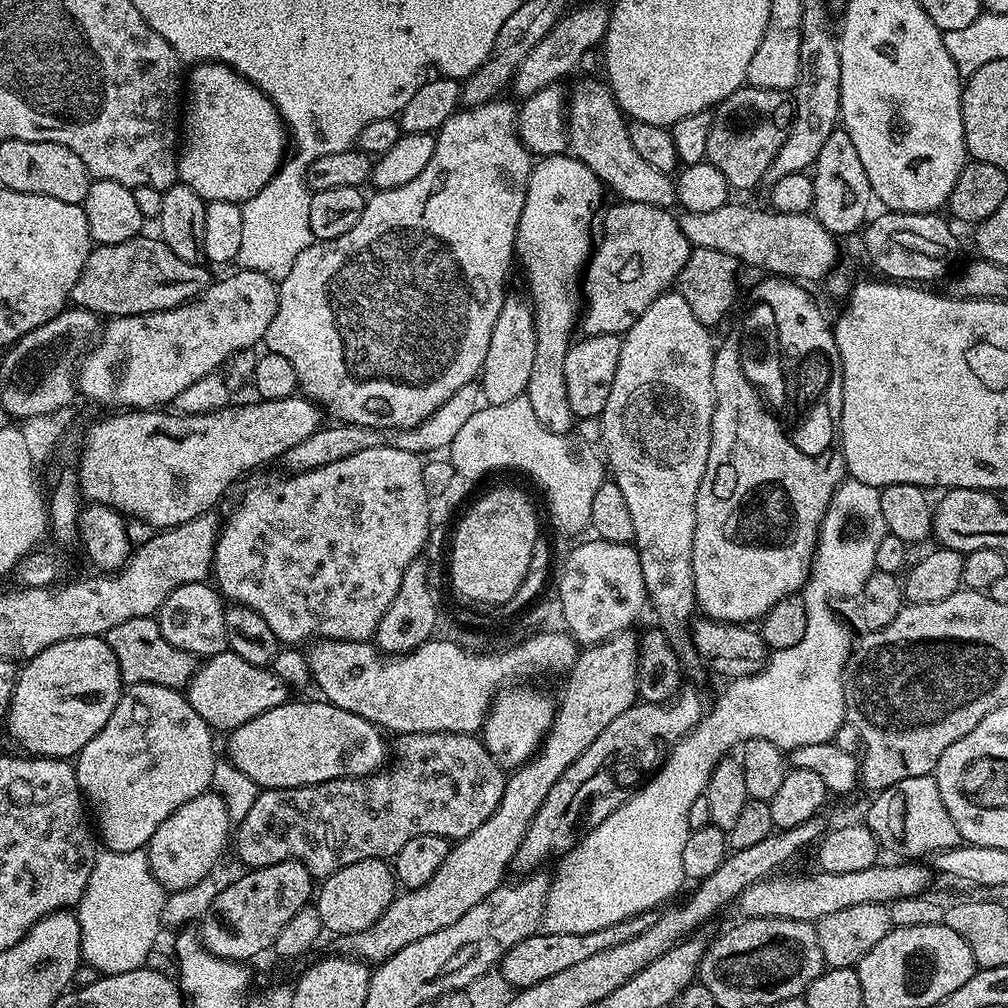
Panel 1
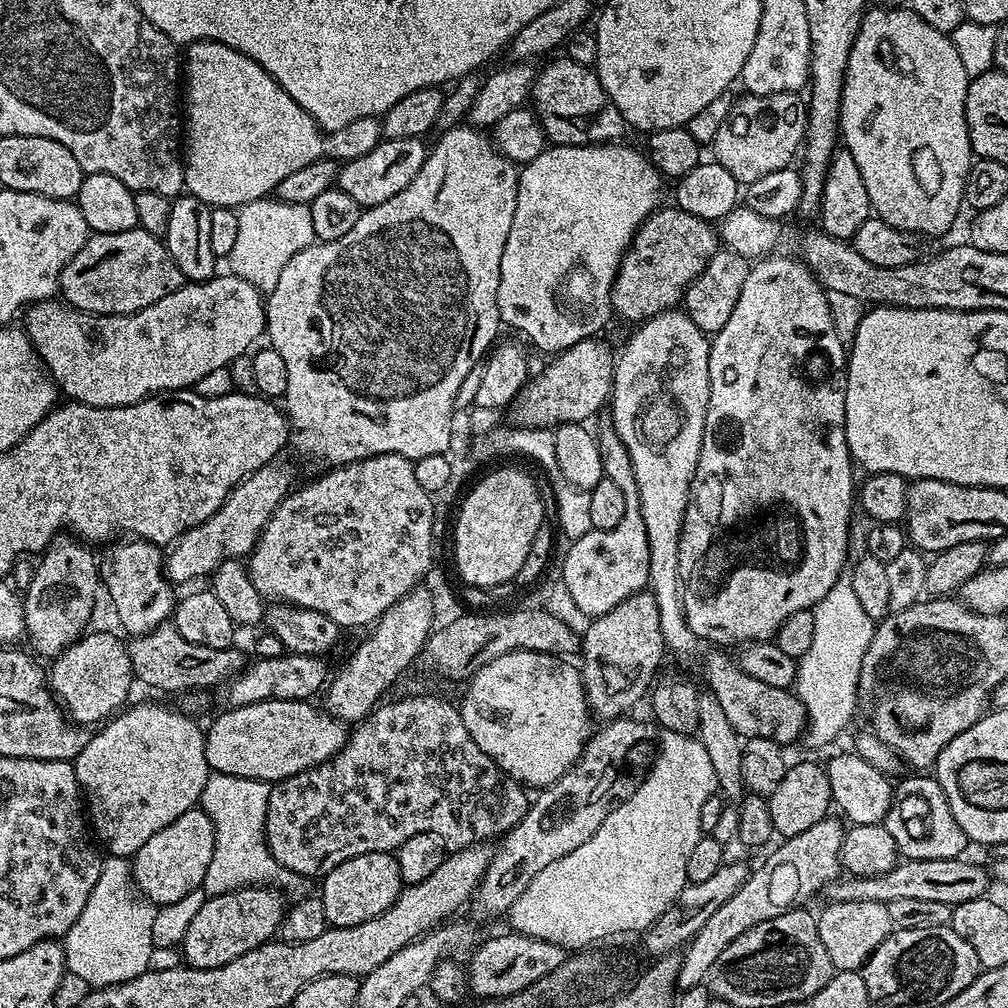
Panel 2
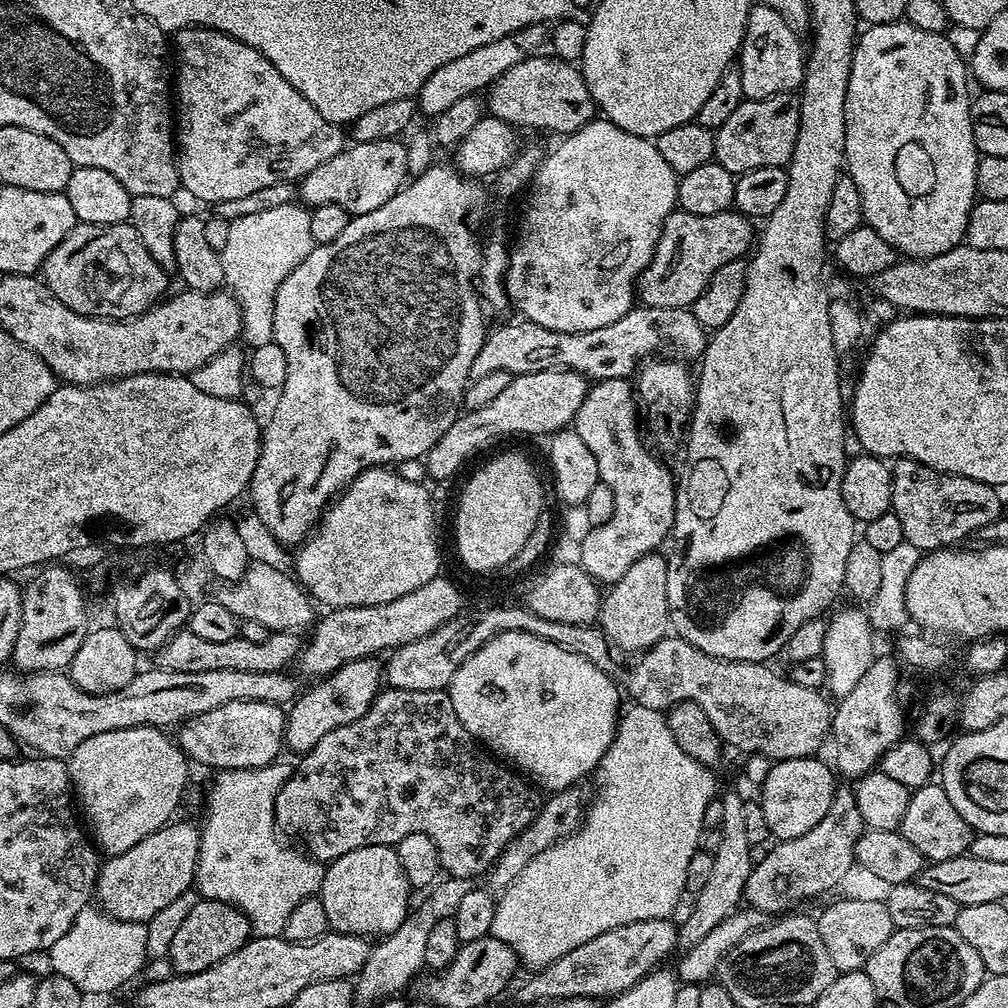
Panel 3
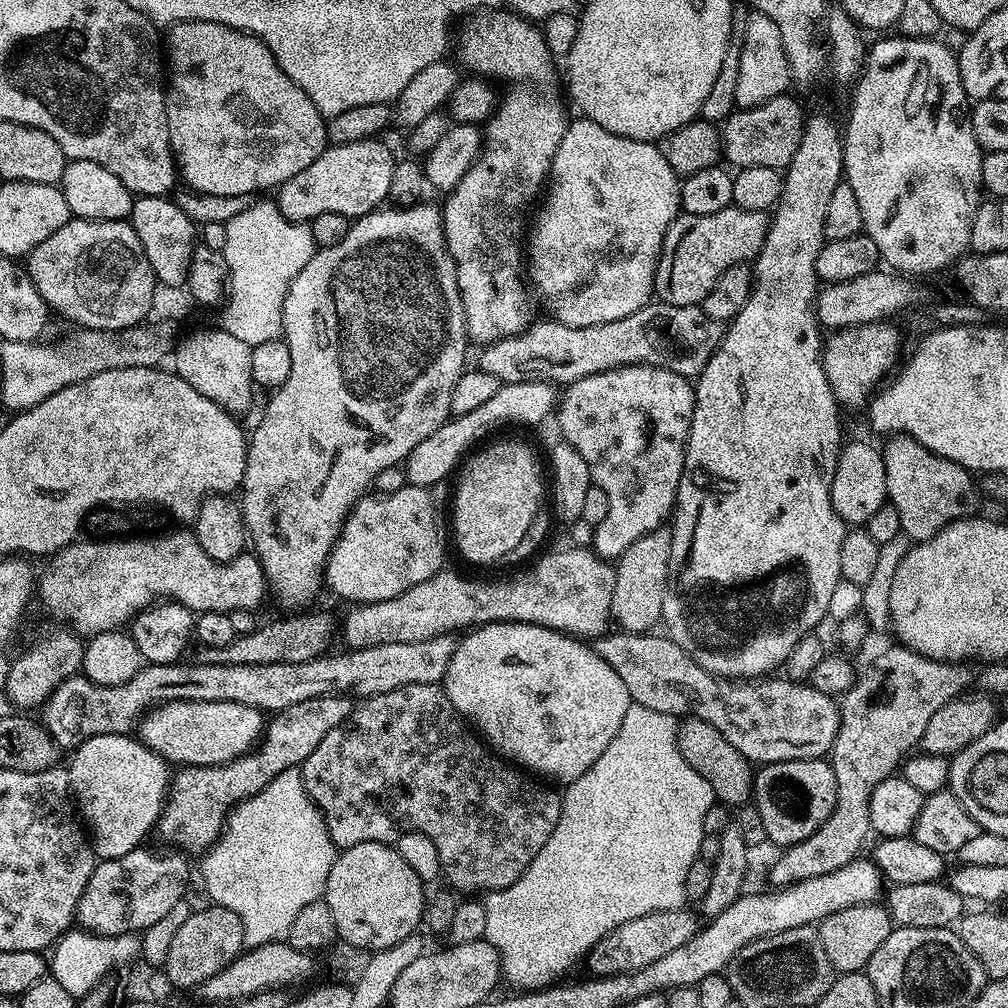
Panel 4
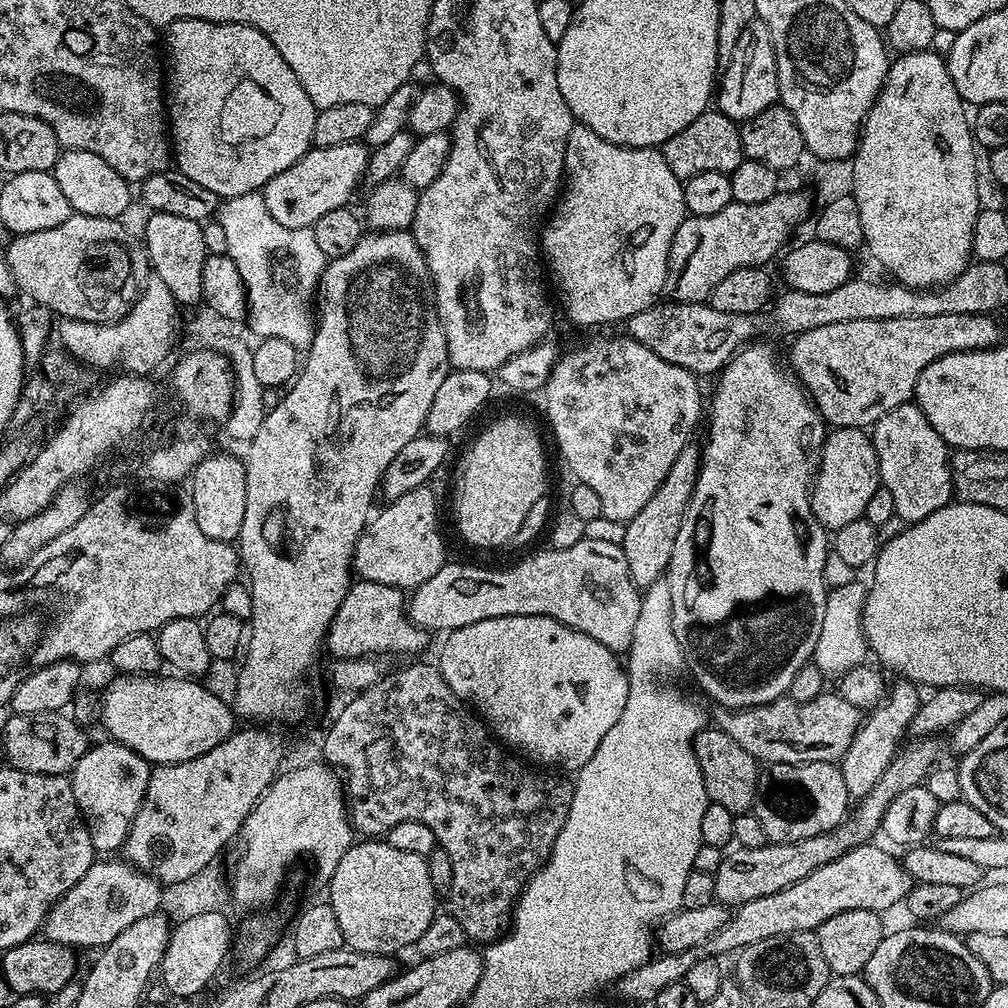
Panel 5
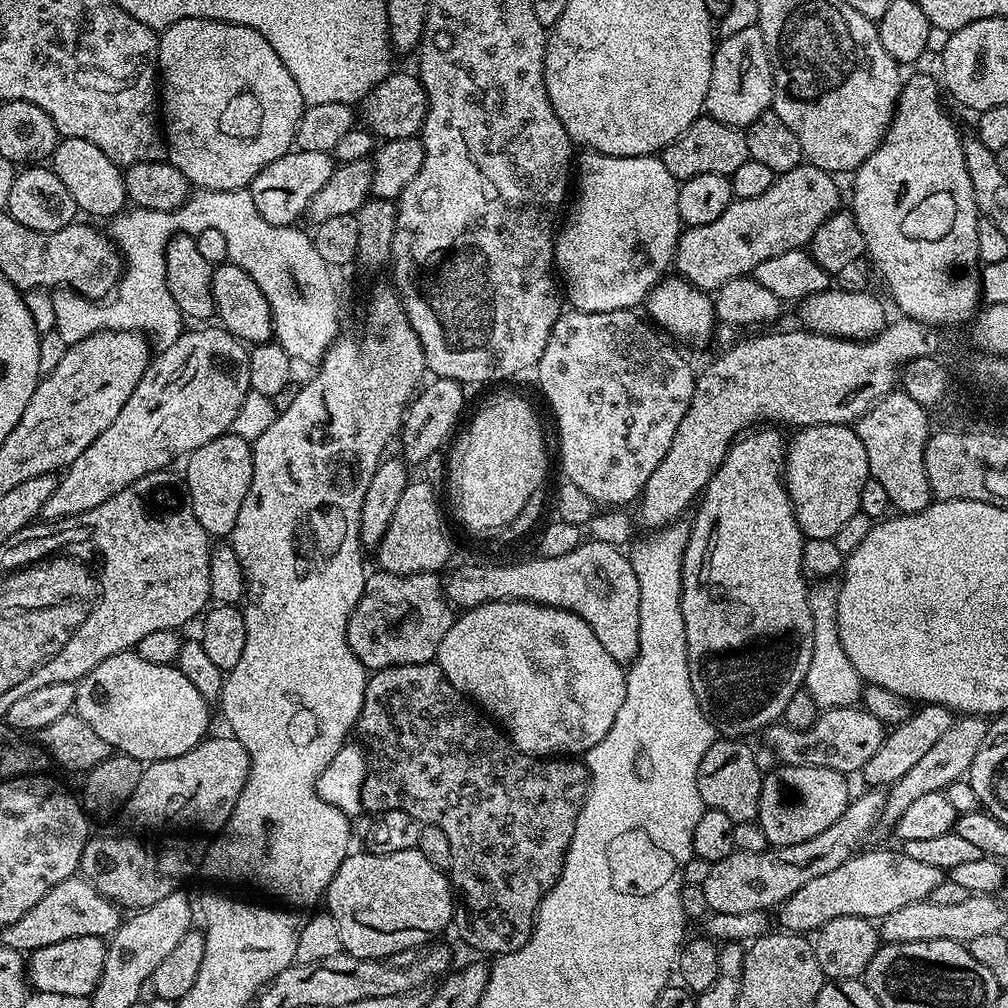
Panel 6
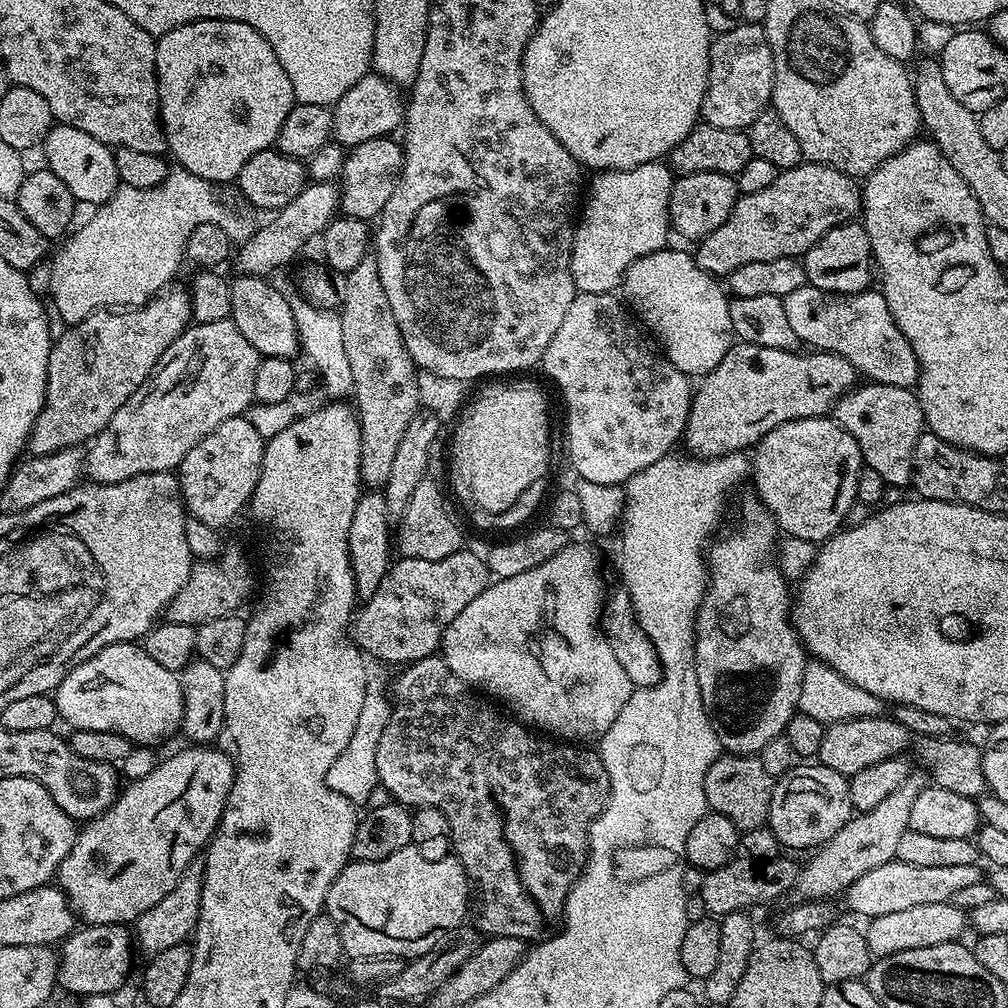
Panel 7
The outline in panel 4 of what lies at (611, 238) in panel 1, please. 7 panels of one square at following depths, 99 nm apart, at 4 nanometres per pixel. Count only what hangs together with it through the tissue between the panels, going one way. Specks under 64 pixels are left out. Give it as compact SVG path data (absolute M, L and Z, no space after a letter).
M735 206L718 210L718 214L684 212L677 216L664 235L664 248L656 266L655 295L663 303L674 306L703 305L706 294L714 290L714 282L718 282L730 266L755 261L764 245L769 223L769 213Z

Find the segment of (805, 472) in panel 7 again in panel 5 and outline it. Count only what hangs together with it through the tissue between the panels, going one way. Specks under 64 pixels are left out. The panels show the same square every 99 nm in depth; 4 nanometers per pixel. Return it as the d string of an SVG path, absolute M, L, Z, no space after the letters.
M838 428L829 431L824 437L824 449L820 451L820 467L817 468L812 486L812 509L825 530L840 529L848 522L863 517L866 502L874 490L881 487L878 470L878 454L872 445L871 435L862 428Z

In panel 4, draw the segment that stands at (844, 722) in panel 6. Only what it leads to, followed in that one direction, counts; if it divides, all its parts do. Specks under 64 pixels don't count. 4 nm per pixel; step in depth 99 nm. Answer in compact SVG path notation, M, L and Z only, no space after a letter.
M617 631L617 636L605 634L595 641L596 653L610 666L614 666L618 678L626 682L626 690L633 704L641 704L650 710L670 714L677 718L691 715L710 722L714 730L722 733L722 738L734 746L734 750L757 765L786 762L787 760L819 760L832 751L832 743L838 734L840 709L833 697L822 694L811 683L797 682L787 678L760 678L755 682L733 682L727 678L711 676L702 666L698 666L667 635L629 634Z

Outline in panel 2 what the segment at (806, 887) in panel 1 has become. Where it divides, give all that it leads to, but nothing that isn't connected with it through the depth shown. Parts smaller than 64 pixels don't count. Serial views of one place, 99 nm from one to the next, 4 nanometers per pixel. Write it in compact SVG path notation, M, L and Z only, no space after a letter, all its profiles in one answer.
M930 858L929 860L901 859L886 874L877 876L858 876L855 878L837 878L826 889L827 899L831 902L898 902L898 898L915 898L919 901L946 902L950 905L970 902L985 895L989 890L990 872L980 864L971 864L968 858L947 860Z

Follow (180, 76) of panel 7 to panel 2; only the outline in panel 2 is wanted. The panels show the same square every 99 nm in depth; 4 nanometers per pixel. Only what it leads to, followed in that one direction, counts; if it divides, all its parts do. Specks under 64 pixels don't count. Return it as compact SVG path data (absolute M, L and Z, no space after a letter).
M199 40L187 45L185 52L188 53L183 53L182 56L182 120L186 125L186 139L182 144L184 186L187 195L198 197L200 201L212 208L235 208L239 210L244 204L254 204L263 201L275 193L278 182L282 182L282 178L294 174L294 170L302 170L302 166L310 166L310 162L325 159L329 153L331 159L337 162L347 162L354 158L362 158L362 154L370 154L370 150L374 150L374 146L380 144L382 139L382 124L377 117L367 116L366 118L358 118L354 122L342 126L342 130L334 130L329 136L329 133L325 132L317 124L313 116L306 114L306 110L302 110L302 106L298 106L298 102L294 102L294 98L290 98L290 94L286 94L286 90L282 90L280 83L266 69L258 66L258 62L246 58L246 54L242 54L222 42Z

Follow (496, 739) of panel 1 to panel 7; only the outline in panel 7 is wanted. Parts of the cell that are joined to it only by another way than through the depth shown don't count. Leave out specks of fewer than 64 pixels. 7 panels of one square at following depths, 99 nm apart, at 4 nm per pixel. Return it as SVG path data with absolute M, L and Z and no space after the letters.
M569 542L561 552L554 554L554 558L546 558L546 562L542 562L542 566L534 566L534 570L526 570L526 574L514 574L514 578L497 579L495 582L489 583L488 588L482 590L482 594L478 594L478 598L474 598L474 602L470 602L470 606L466 606L466 610L462 610L462 614L458 614L458 618L454 618L454 622L450 622L450 626L444 632L442 655L446 666L450 666L450 670L460 681L473 689L481 688L482 691L489 692L489 694L484 694L491 697L493 701L501 700L505 704L505 706L503 705L505 709L513 708L516 711L513 712L515 719L525 725L531 726L541 733L551 734L564 742L592 742L603 736L606 730L610 730L614 718L618 718L622 706L626 706L626 702L634 691L634 685L630 682L630 678L626 678L622 666L618 666L618 658L614 658L614 650L610 650L610 642L604 634L602 617L605 612L606 591L604 592L604 580L600 577L599 554L588 544Z

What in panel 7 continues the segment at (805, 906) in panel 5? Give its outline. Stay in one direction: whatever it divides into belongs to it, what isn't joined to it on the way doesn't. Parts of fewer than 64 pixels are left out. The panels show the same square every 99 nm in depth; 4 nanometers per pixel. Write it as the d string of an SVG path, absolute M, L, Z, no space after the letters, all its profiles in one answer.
M894 859L882 866L874 866L874 870L866 870L866 874L862 874L843 893L842 899L848 903L850 911L857 912L858 915L864 916L863 918L895 914L898 910L911 910L914 906L926 906L930 902L950 902L954 894L958 894L958 890L981 883L980 867L979 863L966 866L910 866L906 862Z

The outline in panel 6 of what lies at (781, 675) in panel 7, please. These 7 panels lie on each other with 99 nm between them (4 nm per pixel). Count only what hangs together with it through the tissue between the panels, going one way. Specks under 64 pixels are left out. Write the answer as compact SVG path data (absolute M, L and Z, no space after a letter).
M760 426L747 434L741 435L729 448L722 466L710 478L705 486L702 499L695 509L696 517L690 520L688 529L688 545L684 551L682 562L682 622L686 626L686 654L690 670L690 686L694 686L694 694L704 707L704 713L716 726L717 733L724 738L752 738L755 732L763 733L770 725L783 717L790 698L801 691L806 678L806 670L810 670L810 658L814 655L814 614L810 610L808 597L809 581L804 574L804 545L806 537L796 521L796 512L788 497L788 489L784 486L782 475L786 463L786 436L783 431L772 426Z

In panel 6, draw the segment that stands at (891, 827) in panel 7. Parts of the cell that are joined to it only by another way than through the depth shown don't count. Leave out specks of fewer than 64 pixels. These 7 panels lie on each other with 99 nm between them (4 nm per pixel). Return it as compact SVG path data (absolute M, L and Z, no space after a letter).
M961 715L953 722L950 730L946 730L946 734L942 734L942 738L938 738L932 749L912 767L910 774L906 774L898 783L891 785L884 798L883 819L895 822L902 818L902 814L917 798L923 798L931 792L947 790L955 780L965 779L974 762L974 754L978 754L978 746L982 746L982 741L986 738L988 725L989 721L983 716Z

